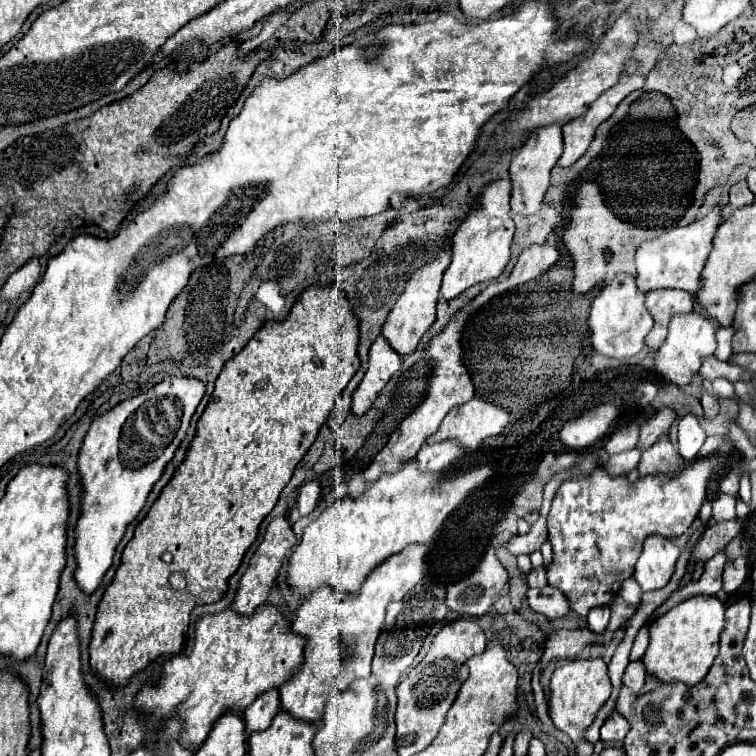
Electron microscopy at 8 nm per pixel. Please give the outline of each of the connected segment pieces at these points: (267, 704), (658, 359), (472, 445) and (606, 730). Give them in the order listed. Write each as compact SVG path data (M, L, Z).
M266 691L262 693L246 711L244 711L244 725L246 725L246 733L252 731L264 731L274 715L278 713L280 705L278 705L278 691Z
M698 311L686 315L674 315L668 327L668 337L654 355L654 371L662 375L668 383L684 387L690 383L692 375L698 373L702 359L714 355L714 351L716 351L716 331L714 323L708 317L704 317Z
M472 399L460 407L454 407L442 421L440 429L428 437L428 445L438 441L456 439L464 449L476 449L484 439L500 435L504 427L510 423L510 417L504 409Z
M612 711L610 717L604 721L604 725L600 727L600 737L606 743L622 741L624 735L628 733L628 729L630 729L630 723L618 711Z

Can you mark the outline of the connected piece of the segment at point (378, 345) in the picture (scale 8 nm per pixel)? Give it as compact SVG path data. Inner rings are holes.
M378 337L372 347L370 347L370 359L368 359L370 367L362 379L362 383L358 385L358 389L354 391L354 401L352 401L352 413L356 417L362 417L370 405L374 403L374 399L378 397L378 393L384 389L384 385L388 383L388 379L400 369L402 365L402 355L398 355L384 337Z

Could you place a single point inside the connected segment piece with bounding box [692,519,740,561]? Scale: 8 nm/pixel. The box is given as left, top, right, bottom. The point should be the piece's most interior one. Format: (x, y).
(717, 535)

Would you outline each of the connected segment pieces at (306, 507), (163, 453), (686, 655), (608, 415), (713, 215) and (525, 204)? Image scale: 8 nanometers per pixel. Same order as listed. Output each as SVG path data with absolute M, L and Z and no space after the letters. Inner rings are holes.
M310 481L310 483L304 483L298 491L298 501L296 501L296 507L298 507L298 513L304 517L308 515L314 507L316 507L316 501L320 497L320 483L318 481Z
M166 377L148 391L118 403L90 425L78 457L84 497L76 527L74 551L78 567L74 579L82 591L92 593L110 569L116 545L144 507L152 487L186 437L204 393L206 385L196 377Z
M696 595L684 599L676 607L672 607L666 615L658 617L650 625L650 643L642 657L646 673L654 675L664 683L692 683L696 685L706 677L712 661L718 655L718 641L724 629L726 607L720 603L718 597L712 595Z
M600 405L596 409L584 411L580 417L568 421L562 429L562 443L570 449L582 451L594 445L598 433L608 433L610 425L614 423L618 409L614 405Z
M712 209L704 219L694 221L686 227L672 229L662 237L644 241L636 253L636 285L638 291L648 293L654 289L684 289L688 293L696 293L700 289L700 273L708 261L708 253L712 249L712 237L720 225L722 213Z
M560 123L534 129L528 135L528 139L524 141L524 145L512 155L512 161L510 161L510 179L512 179L510 207L514 213L532 215L540 209L544 193L548 191L548 185L550 185L550 171L556 165L560 155L562 155L562 125Z

